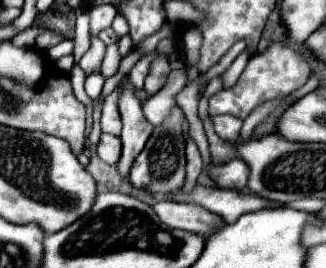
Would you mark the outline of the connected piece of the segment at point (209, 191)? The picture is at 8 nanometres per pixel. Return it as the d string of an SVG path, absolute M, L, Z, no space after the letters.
M196 185L190 195L176 191L176 193L172 193L172 197L176 201L194 201L194 203L202 205L204 209L220 215L228 225L234 223L242 213L278 205L278 203L262 199L254 193L242 193L242 191L220 189L220 187L202 187L202 185Z

